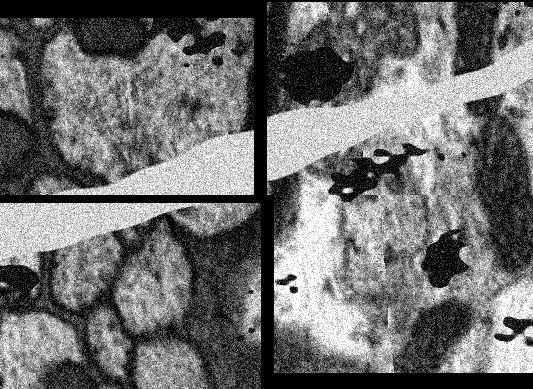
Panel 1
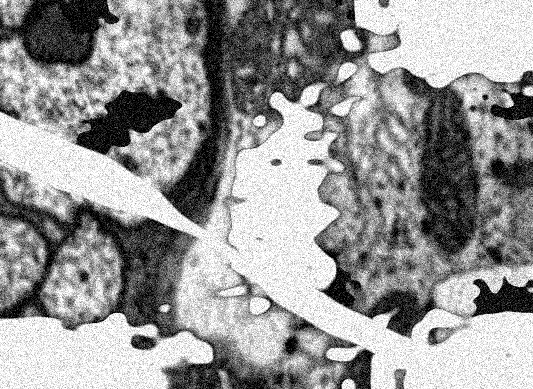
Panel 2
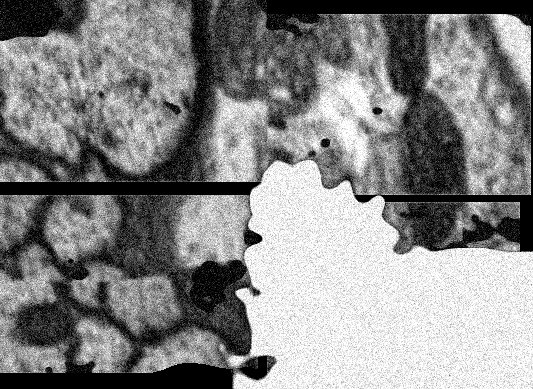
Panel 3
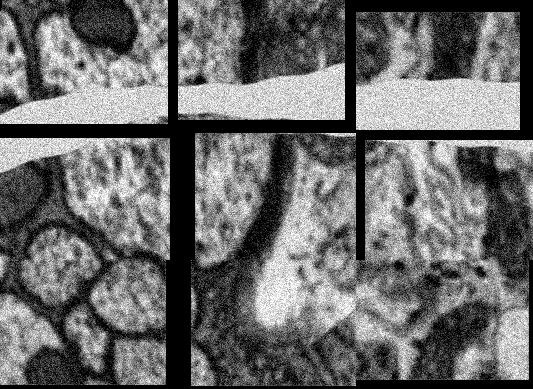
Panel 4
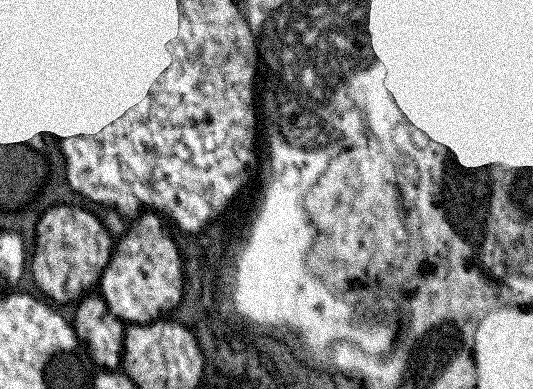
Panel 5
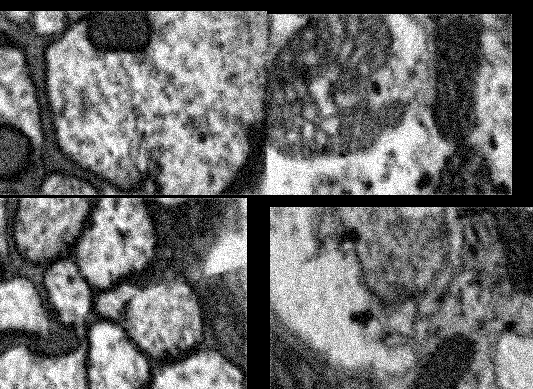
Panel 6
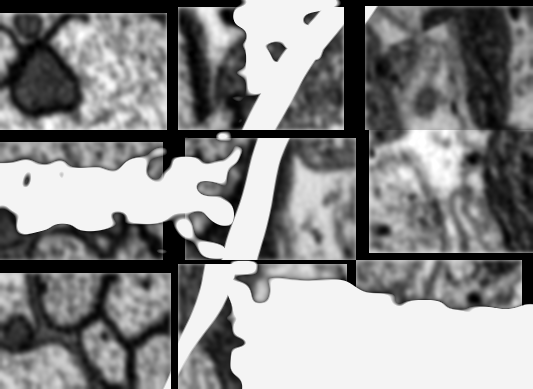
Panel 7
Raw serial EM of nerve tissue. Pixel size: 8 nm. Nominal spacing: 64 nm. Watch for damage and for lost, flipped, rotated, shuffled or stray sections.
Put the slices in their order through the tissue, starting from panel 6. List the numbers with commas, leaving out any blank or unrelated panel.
6, 7, 3, 1, 2, 5, 4

